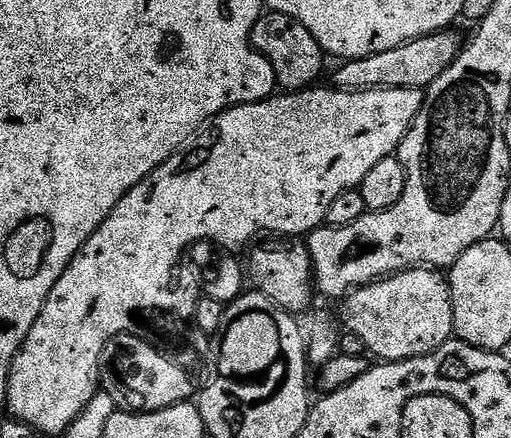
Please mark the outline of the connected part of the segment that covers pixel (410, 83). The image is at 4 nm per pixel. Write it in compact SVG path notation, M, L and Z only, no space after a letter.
M454 31L433 33L430 37L411 39L391 51L379 51L358 61L345 61L342 69L334 75L332 84L338 89L419 89L428 90L430 85L455 63L463 48L463 37Z

